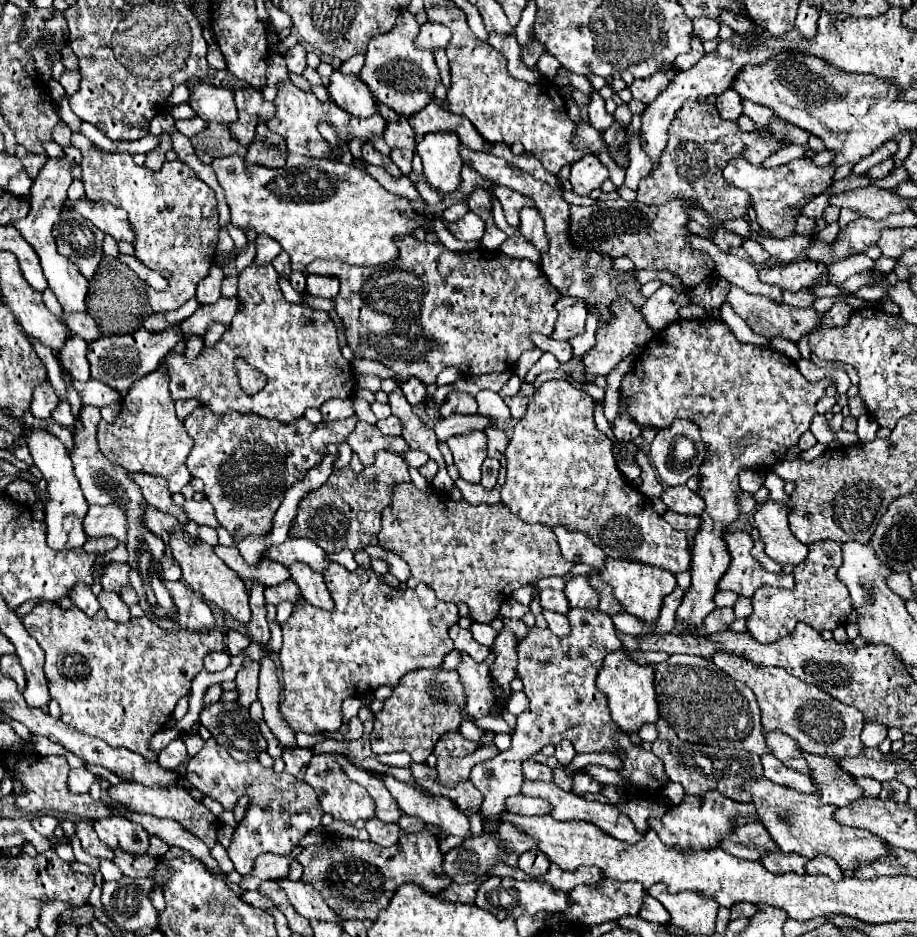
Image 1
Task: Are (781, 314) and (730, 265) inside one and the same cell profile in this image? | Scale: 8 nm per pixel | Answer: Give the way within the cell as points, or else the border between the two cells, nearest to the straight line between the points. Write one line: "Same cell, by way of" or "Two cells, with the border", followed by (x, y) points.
Two cells, with the border (733, 286), (739, 287), (746, 293), (763, 295), (764, 297), (769, 297), (774, 301), (781, 302)

